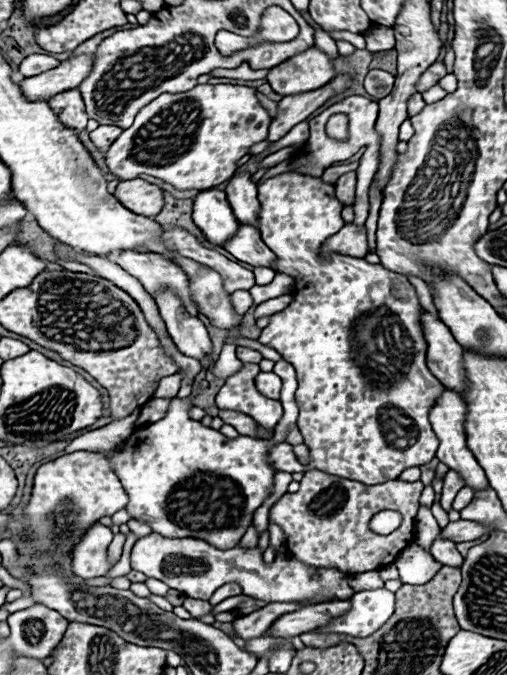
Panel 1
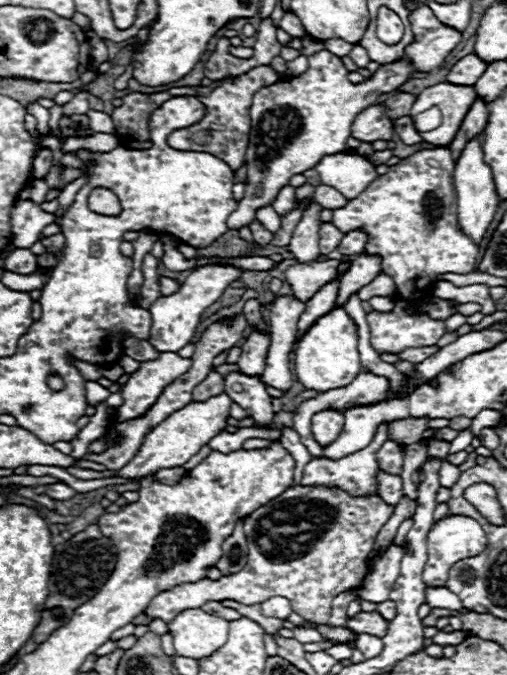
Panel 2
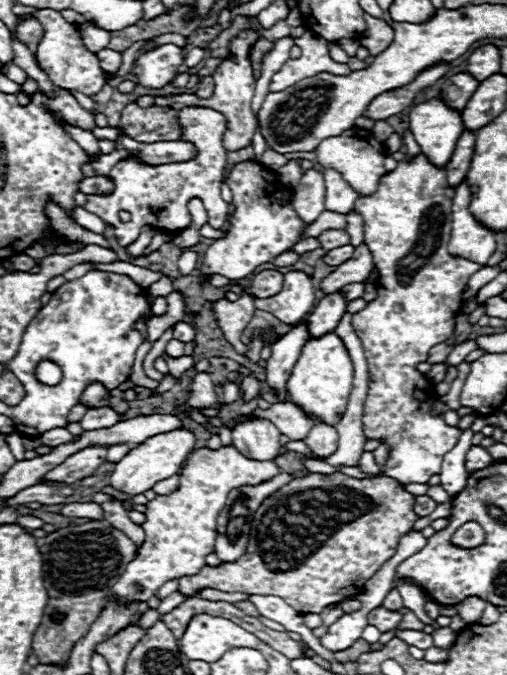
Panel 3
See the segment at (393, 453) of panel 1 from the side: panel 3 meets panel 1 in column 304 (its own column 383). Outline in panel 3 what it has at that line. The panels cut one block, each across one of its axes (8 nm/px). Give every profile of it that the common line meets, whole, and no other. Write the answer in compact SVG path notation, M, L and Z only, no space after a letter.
M422 154L412 162L398 162L398 168L384 174L372 196L356 200L354 210L364 218L364 242L372 250L378 270L376 298L364 310L352 314L352 326L360 336L364 356L368 360L370 386L364 402L364 436L368 440L382 440L390 448L384 472L402 484L426 484L434 474L440 474L444 454L448 454L462 434L462 430L444 424L444 414L432 416L438 400L434 382L418 372L418 364L426 362L432 346L454 336L456 318L462 312L462 294L474 272L482 266L470 260L454 258L448 254L452 230L452 196L454 188L446 182L446 168L432 166Z

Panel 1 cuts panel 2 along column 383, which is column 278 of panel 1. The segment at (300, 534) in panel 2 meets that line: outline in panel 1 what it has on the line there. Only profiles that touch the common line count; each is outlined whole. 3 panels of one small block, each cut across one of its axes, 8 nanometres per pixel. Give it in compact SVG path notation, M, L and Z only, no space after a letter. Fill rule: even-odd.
M308 470L304 472L304 478L300 482L300 490L290 494L286 492L272 508L270 508L270 522L278 524L286 536L286 546L292 558L296 558L302 564L314 566L314 568L336 568L344 574L358 574L358 572L370 572L370 570L378 570L380 566L388 566L392 564L398 554L412 542L414 538L414 518L418 512L418 498L424 490L424 484L418 482L400 482L400 480L390 480L384 484L374 484L374 486L366 486L360 484L356 480L348 480L348 478L340 478L340 476L330 476L324 474L320 470ZM382 510L396 510L402 514L402 526L398 530L394 530L388 536L380 536L374 534L368 524L370 518L376 512Z

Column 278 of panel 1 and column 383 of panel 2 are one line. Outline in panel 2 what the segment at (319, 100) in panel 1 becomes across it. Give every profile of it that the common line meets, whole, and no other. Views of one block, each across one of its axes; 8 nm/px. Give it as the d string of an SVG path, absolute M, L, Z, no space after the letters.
M372 104L356 116L352 124L352 136L362 142L374 140L390 140L392 138L392 118L386 114L386 106Z

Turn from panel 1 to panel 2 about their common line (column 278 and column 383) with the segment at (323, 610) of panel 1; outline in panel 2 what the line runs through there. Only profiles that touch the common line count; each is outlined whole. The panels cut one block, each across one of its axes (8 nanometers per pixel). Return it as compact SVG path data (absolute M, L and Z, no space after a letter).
M360 612L346 622L346 628L356 634L372 634L384 638L388 630L388 620L384 620L378 612Z

